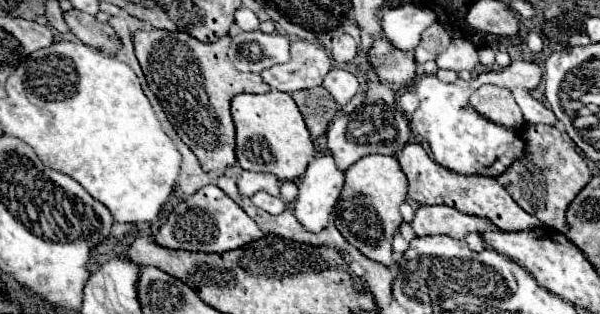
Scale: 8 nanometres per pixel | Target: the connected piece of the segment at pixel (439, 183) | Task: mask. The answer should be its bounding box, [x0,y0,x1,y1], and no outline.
[398,144,544,232]

